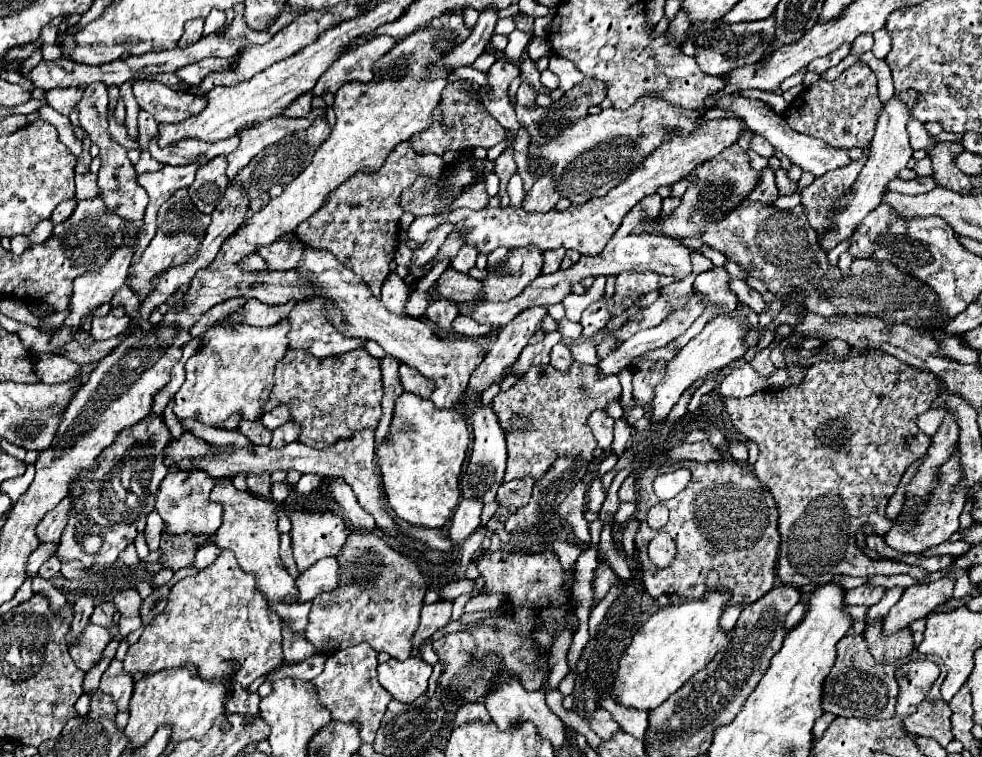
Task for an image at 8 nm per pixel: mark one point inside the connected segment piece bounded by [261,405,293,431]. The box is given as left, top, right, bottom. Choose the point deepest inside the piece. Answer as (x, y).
(279, 415)

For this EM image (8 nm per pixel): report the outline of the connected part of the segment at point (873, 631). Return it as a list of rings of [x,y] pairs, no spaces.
[[[883,617],[875,619],[865,629],[863,635],[865,635],[865,641],[869,645],[871,655],[881,663],[889,663],[893,659],[903,659],[915,647],[909,627],[905,627],[903,631],[897,631],[895,635],[885,635],[883,633]]]

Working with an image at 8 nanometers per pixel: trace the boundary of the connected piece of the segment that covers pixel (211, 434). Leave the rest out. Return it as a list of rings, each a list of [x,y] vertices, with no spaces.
[[[191,418],[180,420],[180,422],[184,432],[190,432],[216,446],[236,445],[238,447],[248,447],[252,444],[247,437],[238,432],[239,430],[228,431],[210,427]]]

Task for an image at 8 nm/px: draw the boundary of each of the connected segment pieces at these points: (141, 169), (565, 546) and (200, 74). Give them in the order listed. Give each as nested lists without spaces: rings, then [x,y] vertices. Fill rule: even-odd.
[[[143,151],[143,153],[141,153],[141,159],[139,159],[133,167],[135,167],[137,173],[149,173],[149,171],[159,171],[163,165],[157,163],[157,161],[149,155],[149,151]]]
[[[553,539],[553,551],[557,555],[557,559],[561,561],[561,567],[565,573],[571,573],[573,567],[575,567],[575,561],[577,557],[581,555],[581,549],[573,543],[567,543],[567,541],[561,541],[561,539]]]
[[[209,57],[209,59],[203,59],[203,61],[199,61],[199,63],[181,67],[181,69],[175,71],[175,73],[179,75],[181,81],[185,81],[185,83],[189,83],[189,85],[199,85],[199,83],[203,83],[203,79],[205,79],[207,75],[211,75],[211,71],[223,71],[223,67],[231,67],[231,63],[235,63],[235,57],[229,57],[229,59]]]

